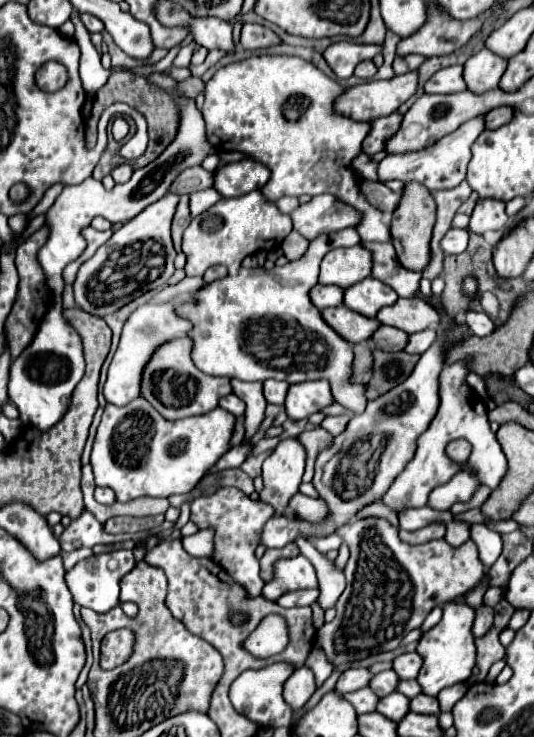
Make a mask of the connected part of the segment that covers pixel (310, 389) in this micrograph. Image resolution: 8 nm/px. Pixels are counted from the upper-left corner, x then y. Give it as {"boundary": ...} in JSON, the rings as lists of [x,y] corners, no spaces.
{"boundary":[[[310,381],[310,383],[290,385],[284,407],[288,419],[300,421],[330,407],[332,403],[334,397],[330,393],[330,385],[326,381]]]}

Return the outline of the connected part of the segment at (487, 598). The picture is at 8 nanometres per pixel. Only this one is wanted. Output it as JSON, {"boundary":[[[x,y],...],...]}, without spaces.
{"boundary":[[[490,587],[486,591],[486,595],[484,595],[484,605],[496,607],[502,601],[502,597],[504,597],[504,589],[502,587]]]}

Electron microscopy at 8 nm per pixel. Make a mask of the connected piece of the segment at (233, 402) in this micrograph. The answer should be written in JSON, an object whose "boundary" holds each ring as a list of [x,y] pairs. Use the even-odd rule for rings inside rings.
{"boundary":[[[234,393],[222,397],[220,399],[220,407],[230,411],[234,417],[242,417],[244,415],[244,401],[240,401],[240,397],[236,397]]]}

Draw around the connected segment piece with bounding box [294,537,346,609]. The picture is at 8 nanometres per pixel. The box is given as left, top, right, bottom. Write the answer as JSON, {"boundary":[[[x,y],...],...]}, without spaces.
{"boundary":[[[298,537],[294,543],[298,545],[300,553],[312,561],[312,565],[314,565],[314,569],[318,573],[318,581],[320,581],[318,603],[320,603],[320,607],[322,609],[332,607],[338,601],[338,597],[342,595],[342,591],[344,591],[344,583],[346,583],[344,571],[336,565],[336,561],[332,561],[326,555],[318,553],[308,539]]]}

